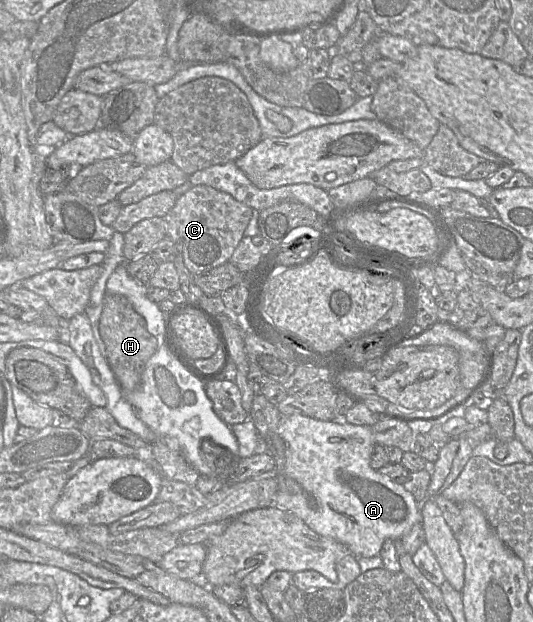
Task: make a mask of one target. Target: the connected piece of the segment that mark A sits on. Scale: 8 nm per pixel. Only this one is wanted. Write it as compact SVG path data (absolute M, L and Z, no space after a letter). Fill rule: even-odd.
M292 414L289 416L282 416L278 425L278 434L283 438L286 443L285 452L285 474L294 479L303 488L302 493L289 493L288 491L280 490L276 493L275 506L278 506L284 510L290 511L297 515L310 529L315 531L321 536L332 538L342 544L344 544L349 552L359 557L370 558L380 554L380 550L385 540L398 540L403 535L407 534L412 527L419 522L422 522L422 514L420 511L420 504L415 500L414 496L407 491L402 484L394 482L390 477L379 473L373 469L370 465L370 456L372 447L375 445L372 427L361 426L346 423L341 419L334 419L330 421L317 420L308 416L300 414ZM309 496L312 497L316 504L315 508L310 507Z

